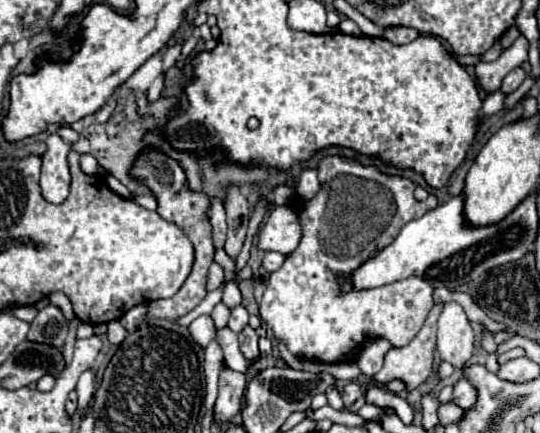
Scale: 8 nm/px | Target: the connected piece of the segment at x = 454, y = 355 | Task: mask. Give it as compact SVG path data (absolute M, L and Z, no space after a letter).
M444 303L444 309L438 317L438 353L442 361L448 361L452 367L462 369L472 357L474 349L474 331L464 309L458 303Z

